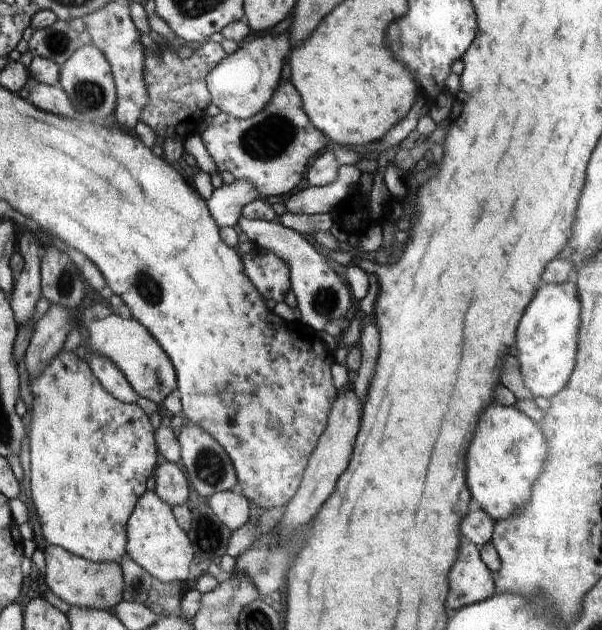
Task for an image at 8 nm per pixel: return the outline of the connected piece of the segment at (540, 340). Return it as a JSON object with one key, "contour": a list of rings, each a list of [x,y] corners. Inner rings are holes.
{"contour":[[[570,279],[563,284],[542,285],[536,297],[530,301],[524,317],[520,319],[516,333],[518,361],[526,387],[535,396],[552,397],[566,387],[575,366],[577,337],[581,322],[581,303],[576,284]]]}

